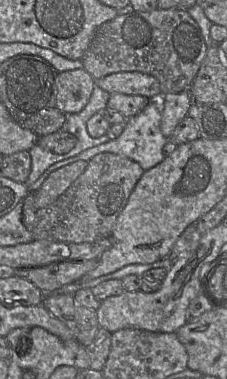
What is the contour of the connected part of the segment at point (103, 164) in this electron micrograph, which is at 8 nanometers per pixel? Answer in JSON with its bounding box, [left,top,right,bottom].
[23,152,143,243]

